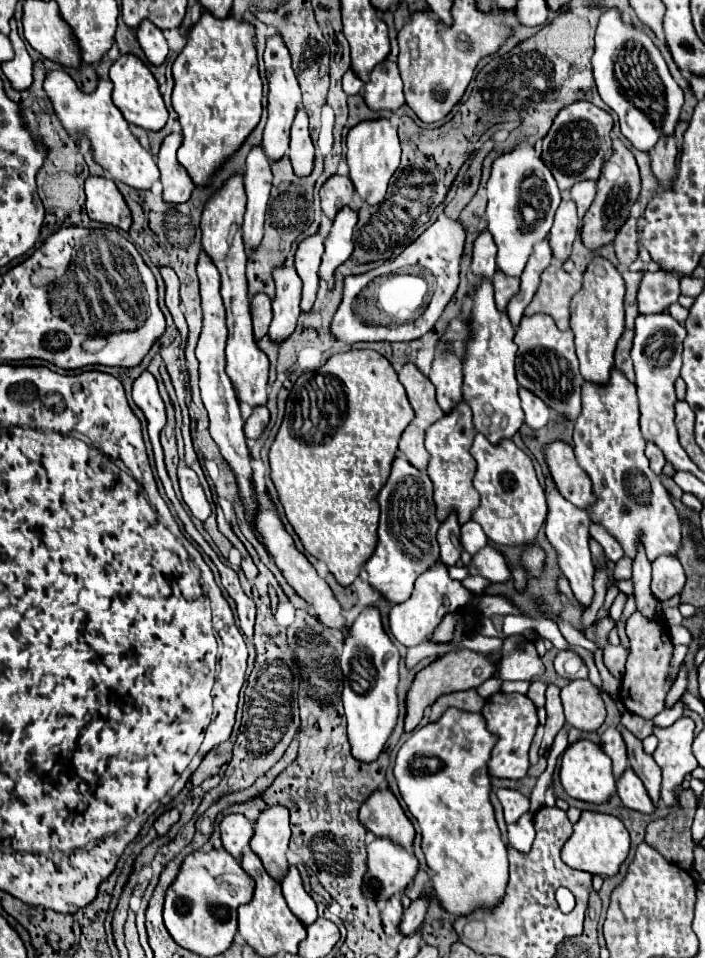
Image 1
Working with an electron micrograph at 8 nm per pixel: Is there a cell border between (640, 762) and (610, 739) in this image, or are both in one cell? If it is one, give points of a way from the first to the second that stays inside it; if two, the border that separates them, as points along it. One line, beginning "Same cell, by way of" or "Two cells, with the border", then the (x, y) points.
Two cells, with the border (617, 727), (627, 746), (627, 757), (629, 767)

